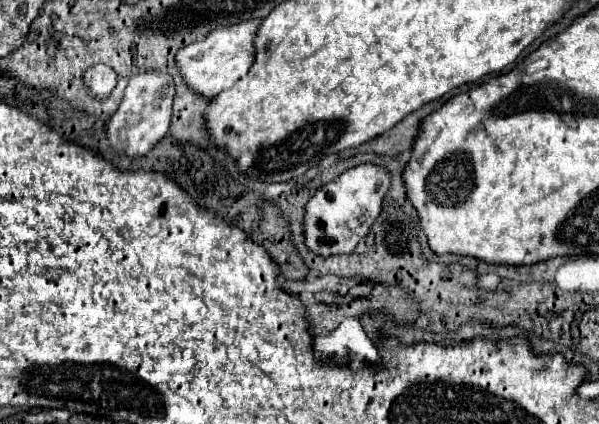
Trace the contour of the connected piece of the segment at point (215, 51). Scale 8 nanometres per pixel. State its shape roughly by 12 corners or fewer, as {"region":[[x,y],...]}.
{"region":[[260,20],[180,48],[176,68],[206,100],[254,62]]}

